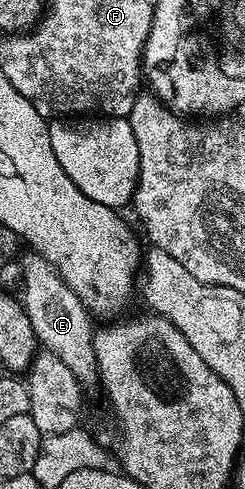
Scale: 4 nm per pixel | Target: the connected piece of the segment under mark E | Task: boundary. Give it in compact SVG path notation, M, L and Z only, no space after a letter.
M29 252L23 258L20 259L21 278L25 281L23 305L38 343L57 354L82 384L89 384L97 378L97 361L93 352L95 325L89 309L81 303L79 296L75 296L75 292L71 292L71 288L67 288L57 269L43 255Z

